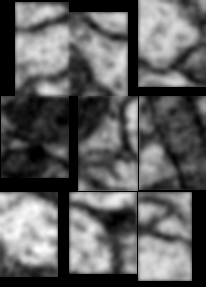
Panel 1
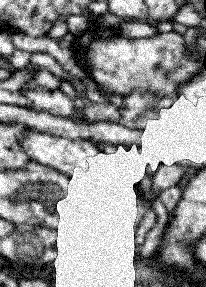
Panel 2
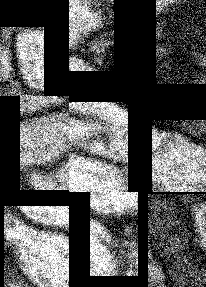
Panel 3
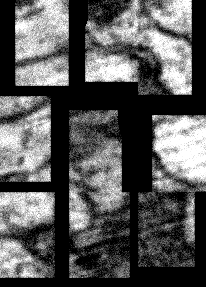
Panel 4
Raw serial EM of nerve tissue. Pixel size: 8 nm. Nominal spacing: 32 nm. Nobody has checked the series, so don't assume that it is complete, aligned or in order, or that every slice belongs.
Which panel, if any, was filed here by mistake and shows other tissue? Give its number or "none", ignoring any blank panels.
2

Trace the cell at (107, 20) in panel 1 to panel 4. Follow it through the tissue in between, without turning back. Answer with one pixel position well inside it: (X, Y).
(15, 196)

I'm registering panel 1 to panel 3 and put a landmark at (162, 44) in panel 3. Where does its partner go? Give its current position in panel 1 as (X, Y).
(16, 134)

